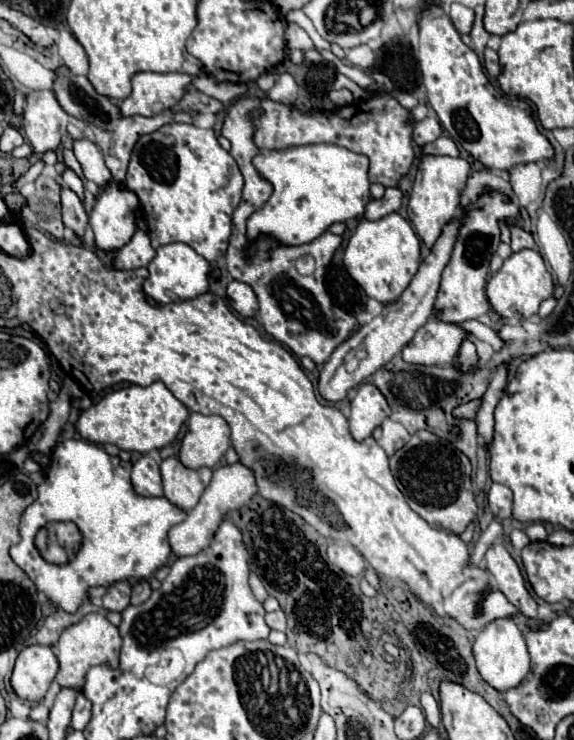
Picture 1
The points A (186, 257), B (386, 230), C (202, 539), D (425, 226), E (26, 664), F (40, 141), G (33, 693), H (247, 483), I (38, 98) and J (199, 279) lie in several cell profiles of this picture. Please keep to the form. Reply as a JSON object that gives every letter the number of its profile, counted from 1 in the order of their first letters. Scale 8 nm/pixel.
{"A":1,"B":2,"C":3,"D":4,"E":5,"F":6,"G":5,"H":3,"I":6,"J":1}

